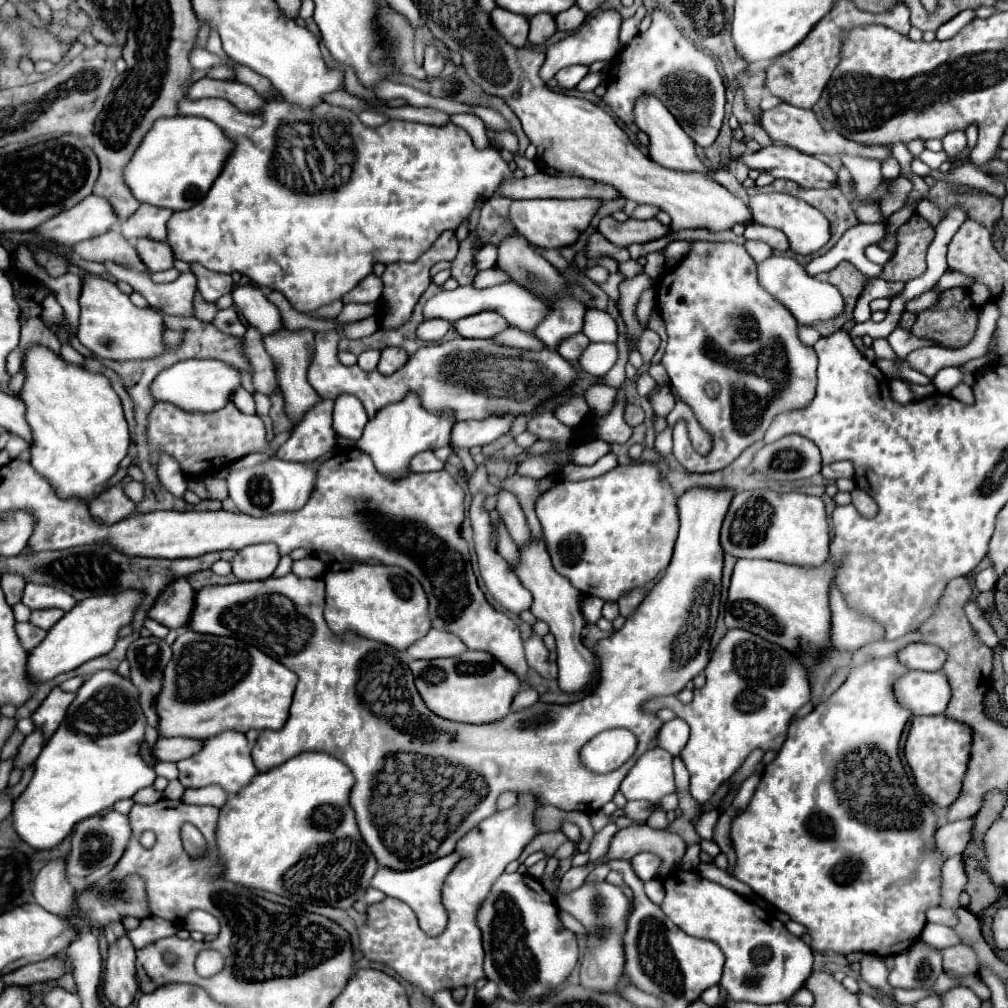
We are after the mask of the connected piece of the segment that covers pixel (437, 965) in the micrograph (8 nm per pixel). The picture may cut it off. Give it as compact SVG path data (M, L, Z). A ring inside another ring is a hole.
M521 793L511 809L493 813L461 837L455 849L461 859L447 875L441 889L441 903L449 917L447 927L441 935L425 935L417 923L417 915L413 913L413 909L399 899L387 897L381 903L369 905L369 921L361 929L365 939L359 939L365 957L387 963L403 979L421 987L429 997L439 989L467 987L483 979L483 947L475 915L481 901L487 897L493 881L505 871L511 861L515 861L523 853L531 839L541 833L535 825L535 811L539 807L541 803L533 793Z

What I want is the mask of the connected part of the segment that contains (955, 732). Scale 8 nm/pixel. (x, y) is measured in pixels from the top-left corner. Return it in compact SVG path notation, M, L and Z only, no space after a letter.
M945 715L915 717L905 743L905 759L913 771L917 787L937 805L949 807L961 793L963 777L971 757L973 731L969 725L953 721Z

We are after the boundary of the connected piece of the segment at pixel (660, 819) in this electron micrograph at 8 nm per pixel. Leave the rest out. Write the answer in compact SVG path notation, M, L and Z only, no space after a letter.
M655 810L647 819L646 823L655 829L664 829L670 826L671 822L667 819L665 811Z

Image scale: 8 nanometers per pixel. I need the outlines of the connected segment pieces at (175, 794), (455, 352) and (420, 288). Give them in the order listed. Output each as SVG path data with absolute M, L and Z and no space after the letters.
M178 779L169 781L163 796L171 800L179 800L184 792L185 788L181 785Z
M329 331L315 335L317 351L309 365L307 379L323 399L337 399L343 393L359 397L369 419L373 419L385 405L401 401L407 393L415 393L421 399L421 405L429 409L429 413L441 415L445 411L451 411L455 421L485 419L493 413L525 415L531 413L541 401L559 393L567 393L575 381L573 367L557 351L521 351L507 347L495 339L467 337L421 347L415 355L411 355L405 367L389 377L383 377L377 369L367 373L359 369L359 365L347 367L339 363L333 335L337 333Z
M449 231L449 233L443 233L443 235L439 237L439 241L437 241L429 251L425 251L425 253L421 255L421 259L417 259L415 263L391 263L391 265L387 265L387 269L385 269L383 277L381 277L383 283L385 283L385 289L383 289L383 307L381 307L381 311L383 311L385 315L381 317L381 325L383 325L385 329L399 327L399 325L403 325L403 323L409 319L409 315L411 315L415 303L419 301L421 293L423 293L423 291L429 287L429 283L431 283L431 279L429 279L429 269L431 269L437 261L453 259L453 257L457 255L457 247L459 247L459 243L457 243L457 239L455 239L455 233Z

